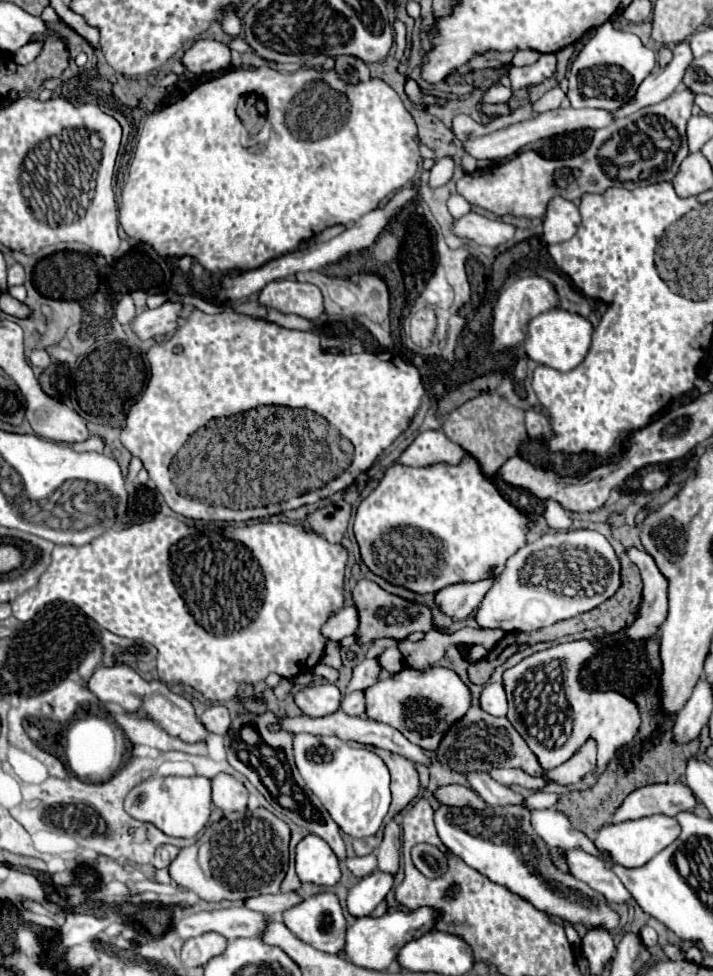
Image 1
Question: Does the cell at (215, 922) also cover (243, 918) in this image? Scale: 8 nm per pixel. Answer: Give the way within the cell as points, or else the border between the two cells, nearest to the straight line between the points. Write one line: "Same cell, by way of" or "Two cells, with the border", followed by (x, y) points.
Same cell, by way of (229, 917)

